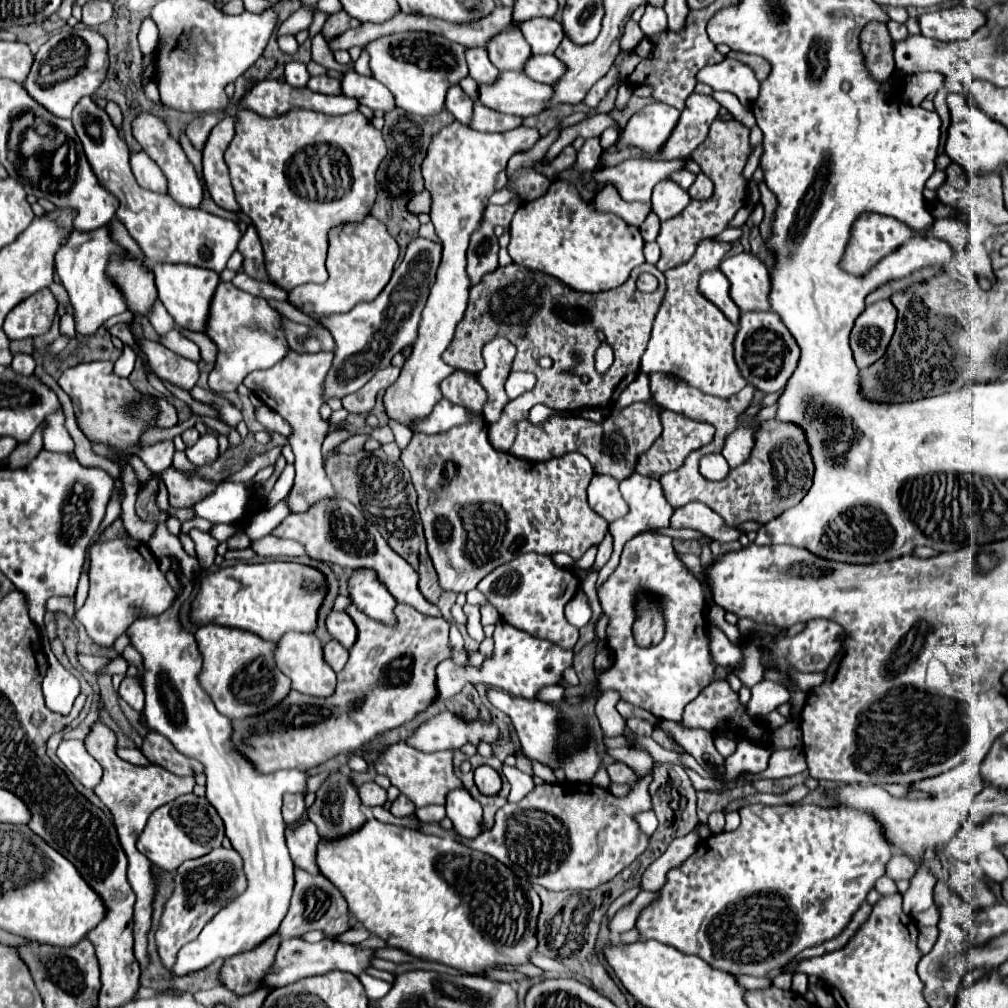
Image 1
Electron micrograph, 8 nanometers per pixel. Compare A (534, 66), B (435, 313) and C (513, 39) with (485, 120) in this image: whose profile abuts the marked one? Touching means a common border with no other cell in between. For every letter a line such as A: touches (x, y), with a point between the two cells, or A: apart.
A: apart
B: touches (492, 132)
C: apart

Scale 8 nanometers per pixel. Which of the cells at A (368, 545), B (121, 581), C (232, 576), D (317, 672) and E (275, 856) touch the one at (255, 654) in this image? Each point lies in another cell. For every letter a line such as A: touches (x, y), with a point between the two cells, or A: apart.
A: apart
B: apart
C: touches (239, 629)
D: touches (280, 669)
E: touches (200, 683)

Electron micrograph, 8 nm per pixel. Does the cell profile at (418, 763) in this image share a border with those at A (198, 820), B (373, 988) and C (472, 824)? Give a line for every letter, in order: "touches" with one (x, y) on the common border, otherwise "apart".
A: apart
B: apart
C: touches (450, 791)

